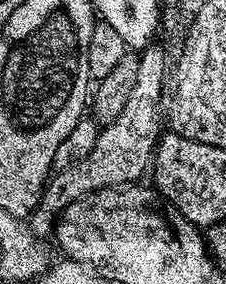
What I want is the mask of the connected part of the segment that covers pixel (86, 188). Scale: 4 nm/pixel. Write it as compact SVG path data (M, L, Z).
M158 44L148 46L139 54L136 83L132 87L124 111L117 116L117 120L113 124L100 131L97 143L93 146L93 151L89 152L89 156L85 156L83 161L78 161L77 164L73 164L67 169L56 171L48 179L48 183L45 185L43 194L39 199L39 205L29 218L31 231L36 237L45 238L45 235L48 237L54 231L55 217L58 217L69 203L76 202L76 200L84 198L85 195L92 194L97 190L116 189L136 183L133 181L142 176L147 166L150 167L155 148L158 146L158 141L163 132L158 104L163 94L166 76L168 79L169 70L167 74L167 58L164 50Z

